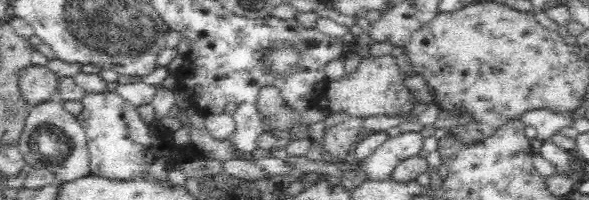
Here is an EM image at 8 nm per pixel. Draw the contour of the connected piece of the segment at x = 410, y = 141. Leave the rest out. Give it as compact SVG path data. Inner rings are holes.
M401 133L397 137L388 138L367 159L358 162L349 159L345 163L338 162L336 166L343 172L355 167L355 170L365 172L367 180L389 180L395 167L401 161L424 152L422 139L420 133Z

